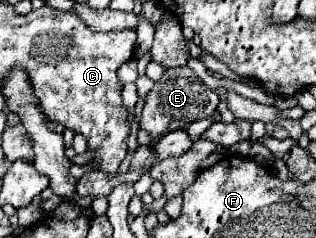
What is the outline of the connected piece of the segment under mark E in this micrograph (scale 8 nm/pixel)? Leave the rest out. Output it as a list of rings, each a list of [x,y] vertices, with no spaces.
[[[188,66],[168,68],[162,80],[156,82],[146,96],[140,128],[146,130],[152,138],[156,138],[154,142],[158,142],[158,138],[162,138],[166,132],[178,130],[178,126],[184,128],[190,122],[210,118],[214,110],[216,110],[216,94],[208,86],[200,84]]]

